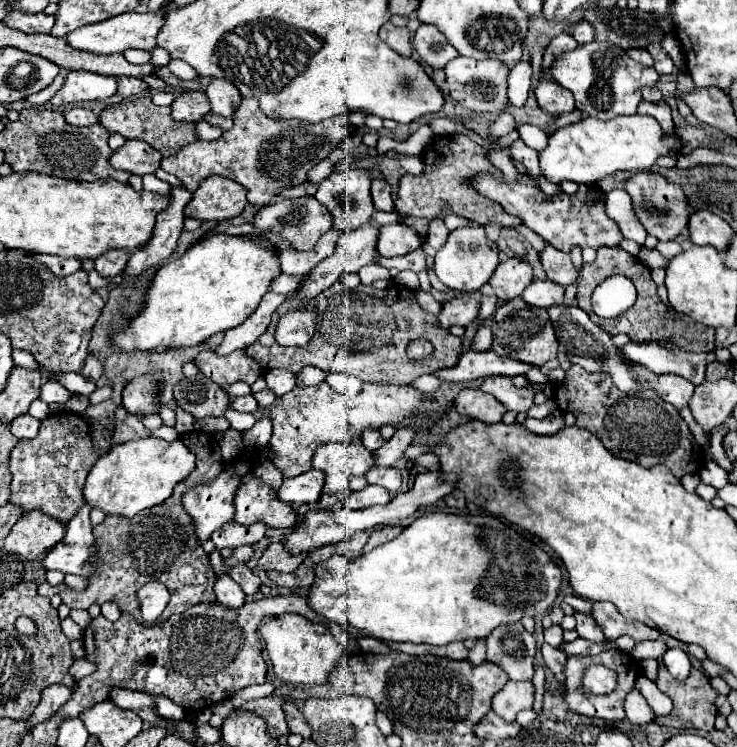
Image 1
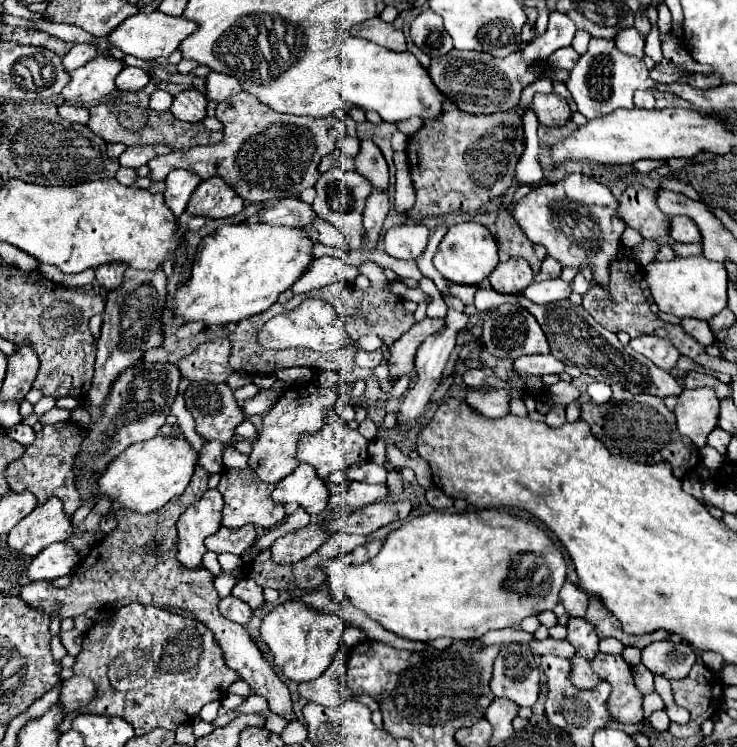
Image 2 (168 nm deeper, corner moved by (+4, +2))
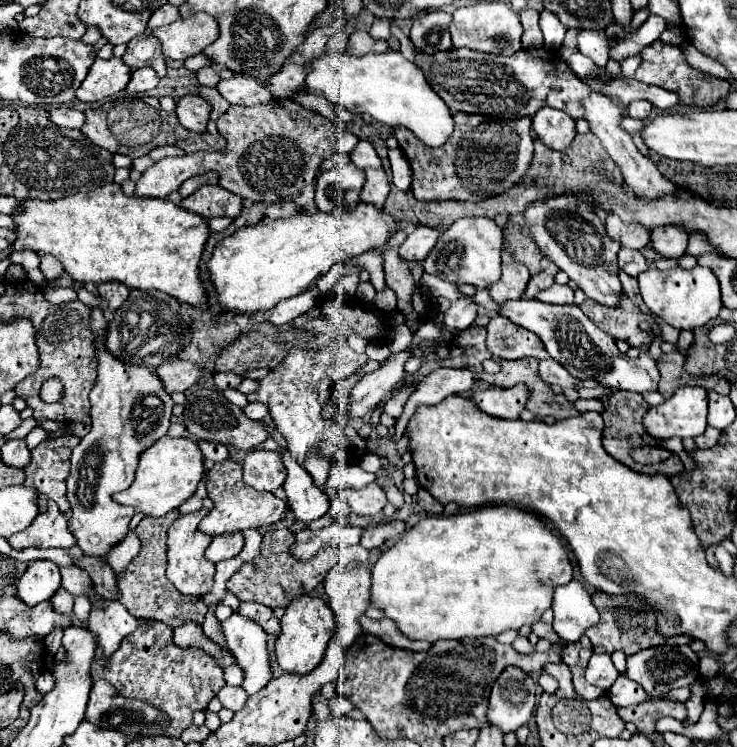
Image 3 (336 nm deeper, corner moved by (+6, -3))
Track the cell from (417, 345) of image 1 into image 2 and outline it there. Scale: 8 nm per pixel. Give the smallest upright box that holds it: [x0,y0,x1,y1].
[388,318,440,380]

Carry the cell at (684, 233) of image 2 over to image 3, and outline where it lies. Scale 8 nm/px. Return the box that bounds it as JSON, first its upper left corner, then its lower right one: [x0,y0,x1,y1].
[652,225,688,259]

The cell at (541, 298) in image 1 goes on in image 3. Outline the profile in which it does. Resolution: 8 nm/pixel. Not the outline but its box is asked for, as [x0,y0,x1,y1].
[536,283,574,305]

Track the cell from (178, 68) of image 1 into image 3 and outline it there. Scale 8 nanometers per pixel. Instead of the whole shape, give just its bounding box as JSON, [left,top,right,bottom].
[194,65,220,87]

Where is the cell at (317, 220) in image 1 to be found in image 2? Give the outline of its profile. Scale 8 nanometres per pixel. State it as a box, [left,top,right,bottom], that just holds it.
[258,198,314,228]

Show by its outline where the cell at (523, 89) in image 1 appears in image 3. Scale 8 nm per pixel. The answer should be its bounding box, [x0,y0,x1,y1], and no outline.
[540,11,566,51]

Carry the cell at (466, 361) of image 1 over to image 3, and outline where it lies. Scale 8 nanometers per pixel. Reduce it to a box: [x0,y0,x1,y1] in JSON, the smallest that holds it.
[538,359,576,389]

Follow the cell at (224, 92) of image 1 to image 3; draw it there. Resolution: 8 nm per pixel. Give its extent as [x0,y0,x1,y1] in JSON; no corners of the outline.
[216,77,272,105]

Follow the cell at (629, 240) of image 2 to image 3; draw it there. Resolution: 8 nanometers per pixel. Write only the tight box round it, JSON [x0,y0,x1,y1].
[618,247,648,277]

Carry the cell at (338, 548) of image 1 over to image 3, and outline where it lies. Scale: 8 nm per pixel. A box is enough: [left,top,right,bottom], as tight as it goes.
[226,529,368,607]

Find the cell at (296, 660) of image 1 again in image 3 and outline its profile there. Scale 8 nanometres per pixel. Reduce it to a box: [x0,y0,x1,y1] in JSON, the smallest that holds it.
[274,595,334,675]

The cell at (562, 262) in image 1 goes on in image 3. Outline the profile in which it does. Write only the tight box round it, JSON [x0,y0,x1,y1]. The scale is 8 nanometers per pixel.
[526,271,554,297]

